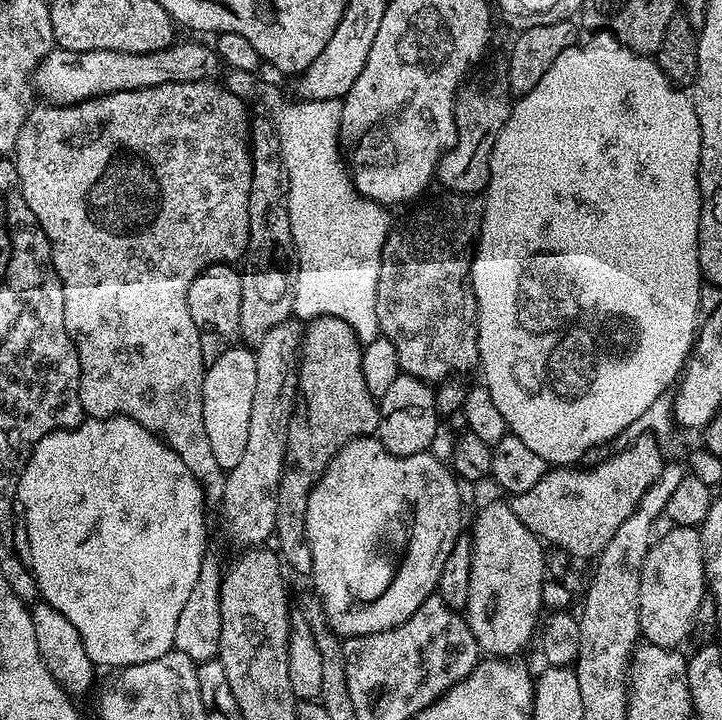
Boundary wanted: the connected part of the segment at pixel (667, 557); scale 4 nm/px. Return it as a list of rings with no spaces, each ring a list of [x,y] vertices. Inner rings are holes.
[[[695,527],[669,529],[646,554],[638,586],[638,618],[640,635],[647,643],[679,649],[680,643],[693,635],[695,615],[706,597],[706,577],[699,531]]]

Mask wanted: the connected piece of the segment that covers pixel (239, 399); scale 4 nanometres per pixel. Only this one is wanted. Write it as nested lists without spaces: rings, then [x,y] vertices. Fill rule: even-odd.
[[[246,346],[231,348],[221,358],[207,365],[203,378],[203,421],[214,458],[221,469],[227,472],[238,466],[246,448],[247,431],[250,424],[250,407],[254,400],[257,382],[257,360],[255,353]]]

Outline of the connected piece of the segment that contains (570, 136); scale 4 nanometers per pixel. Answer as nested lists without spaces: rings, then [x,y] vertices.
[[[609,42],[609,44],[584,44],[562,50],[554,59],[546,74],[530,90],[530,94],[519,97],[513,103],[510,118],[506,118],[506,126],[498,134],[494,142],[494,150],[490,158],[490,178],[486,189],[484,200],[484,221],[480,227],[480,238],[476,242],[476,250],[472,257],[472,289],[476,295],[476,306],[478,309],[478,323],[480,326],[480,363],[479,371],[484,371],[482,384],[488,388],[494,406],[505,418],[507,431],[511,435],[522,438],[538,458],[542,458],[549,466],[572,466],[580,461],[582,454],[586,453],[592,446],[607,444],[615,441],[616,437],[626,430],[636,418],[654,403],[660,395],[667,393],[679,381],[688,353],[692,350],[692,343],[696,340],[698,325],[702,320],[700,310],[700,292],[702,287],[702,273],[700,270],[700,259],[698,258],[698,226],[700,225],[700,123],[696,113],[696,105],[693,97],[688,96],[683,87],[672,83],[666,78],[666,74],[660,69],[655,59],[651,56],[639,56],[637,52],[631,52],[622,44]]]

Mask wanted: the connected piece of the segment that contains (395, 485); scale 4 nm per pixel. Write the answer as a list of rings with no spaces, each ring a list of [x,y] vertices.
[[[375,435],[357,436],[346,446],[338,450],[338,454],[326,466],[320,475],[320,481],[312,488],[310,498],[306,502],[306,538],[312,555],[312,570],[310,581],[314,587],[315,595],[319,596],[320,604],[324,607],[324,619],[329,628],[341,638],[350,636],[365,636],[382,630],[390,630],[418,610],[426,598],[436,592],[436,583],[442,574],[442,565],[445,564],[450,550],[454,550],[454,542],[462,535],[460,528],[460,513],[462,507],[458,498],[457,477],[451,467],[446,466],[431,451],[410,454],[408,457],[396,457],[383,448],[383,444]]]

